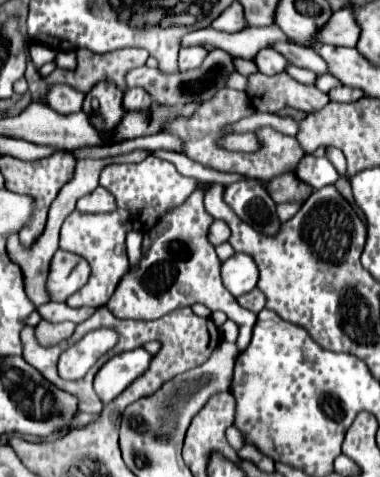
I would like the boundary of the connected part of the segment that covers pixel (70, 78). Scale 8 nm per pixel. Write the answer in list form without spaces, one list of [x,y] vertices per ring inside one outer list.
[[[141,48],[113,50],[109,54],[93,54],[91,50],[77,50],[75,70],[53,70],[45,82],[47,84],[69,84],[81,92],[87,92],[99,80],[113,80],[121,90],[125,90],[125,74],[131,68],[139,68],[147,62],[149,54]]]

